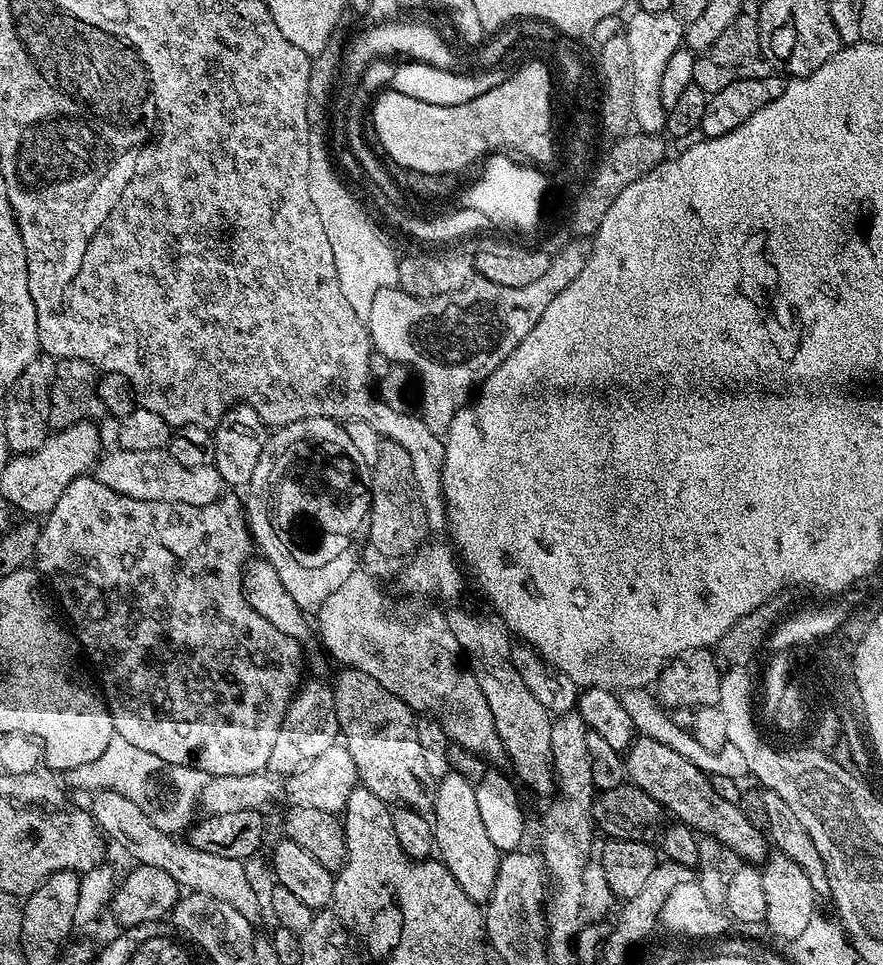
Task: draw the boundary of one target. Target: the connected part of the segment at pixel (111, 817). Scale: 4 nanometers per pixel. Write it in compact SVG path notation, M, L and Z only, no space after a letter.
M97 792L91 800L90 811L101 833L111 843L113 840L126 855L133 856L136 864L158 866L158 870L166 870L166 874L170 874L170 878L174 878L181 889L189 893L206 894L218 902L226 902L250 922L256 922L259 918L260 908L262 912L262 896L256 893L256 888L244 869L247 868L245 861L221 858L218 854L205 854L202 850L189 847L186 842L178 844L175 835L158 830L130 798L123 797L120 793Z

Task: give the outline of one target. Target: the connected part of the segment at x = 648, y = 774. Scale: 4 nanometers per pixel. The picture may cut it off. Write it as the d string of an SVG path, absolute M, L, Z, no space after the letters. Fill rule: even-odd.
M637 735L632 747L626 753L626 776L637 788L641 788L650 798L659 802L661 809L673 812L675 819L687 824L693 832L713 836L720 848L729 848L738 854L741 861L757 866L763 865L770 855L770 841L744 817L740 804L726 802L719 794L714 794L710 776L698 766L682 758L654 738Z

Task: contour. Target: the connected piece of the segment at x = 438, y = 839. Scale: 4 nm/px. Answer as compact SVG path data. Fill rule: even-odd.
M448 771L435 785L430 821L440 863L450 870L450 874L454 874L454 882L466 890L470 899L487 902L494 890L502 854L486 835L486 825L482 823L478 811L475 783L466 781L456 771Z

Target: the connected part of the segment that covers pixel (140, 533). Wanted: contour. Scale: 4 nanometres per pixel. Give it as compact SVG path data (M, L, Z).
M85 474L70 482L70 486L66 486L62 498L58 498L52 511L47 513L40 529L34 557L35 567L41 577L47 581L50 588L52 583L51 591L54 596L56 591L55 599L58 604L60 599L59 607L62 612L64 607L65 612L63 615L70 624L72 619L71 627L83 655L84 652L88 655L89 662L96 667L96 672L100 675L100 684L104 687L102 699L108 706L113 733L126 738L131 745L162 758L165 762L204 771L208 778L265 771L284 715L302 684L302 677L300 678L302 644L272 626L244 597L244 570L253 552L252 533L242 511L241 501L239 504L231 494L225 495L215 504L206 506L188 506L178 502L142 502L138 498L126 498L126 494L110 490L110 486L102 486L102 482L98 482L95 475Z

